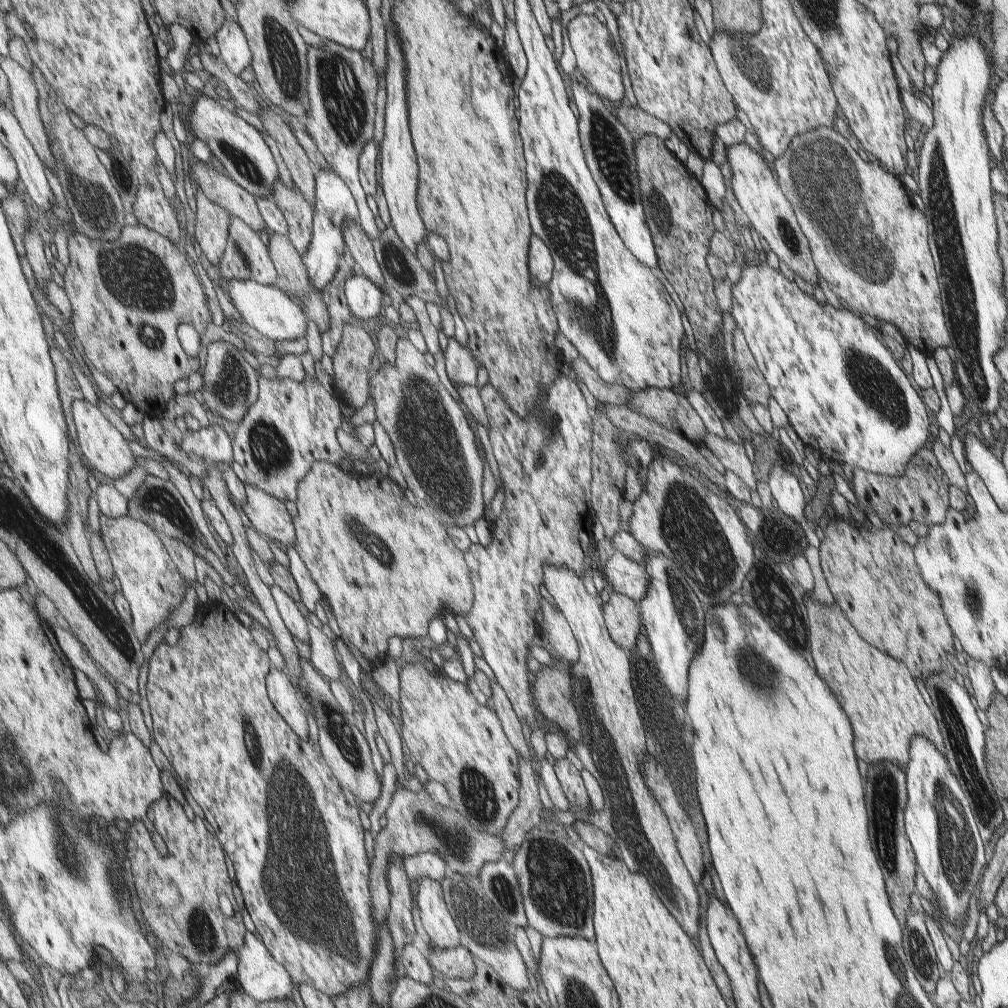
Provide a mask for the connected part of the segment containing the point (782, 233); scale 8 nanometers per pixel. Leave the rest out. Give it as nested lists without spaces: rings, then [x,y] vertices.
[[[744,142],[726,147],[726,159],[731,169],[730,182],[733,194],[741,210],[747,216],[750,226],[753,226],[758,236],[767,242],[770,250],[785,263],[789,270],[812,286],[817,285],[818,278],[815,276],[818,272],[809,256],[808,240],[805,240],[806,236],[801,234],[801,230],[795,222],[793,210],[791,210],[791,203],[785,199],[785,194],[780,189],[778,182],[775,182],[773,172],[765,164],[765,160]]]

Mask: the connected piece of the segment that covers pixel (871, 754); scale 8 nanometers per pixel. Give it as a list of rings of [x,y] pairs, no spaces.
[[[805,590],[800,592],[806,614],[805,634],[808,636],[807,646],[797,650],[801,650],[801,654],[805,654],[809,662],[813,662],[813,666],[817,666],[817,674],[825,678],[827,688],[831,689],[849,718],[853,728],[855,756],[865,764],[890,762],[904,769],[911,741],[917,736],[928,738],[943,752],[941,730],[931,708],[933,702],[926,694],[926,678],[913,674],[903,660],[894,659],[887,652],[880,651],[866,639],[862,639],[835,602],[829,606],[819,604],[816,600],[811,600]]]

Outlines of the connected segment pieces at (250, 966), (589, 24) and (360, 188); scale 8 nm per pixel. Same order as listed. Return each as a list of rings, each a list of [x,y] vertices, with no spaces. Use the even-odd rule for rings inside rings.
[[[248,931],[244,936],[244,945],[239,948],[236,977],[245,992],[262,1003],[274,1000],[285,1001],[286,998],[291,998],[294,986],[298,985],[285,966],[269,952],[263,940],[259,940],[253,932]]]
[[[583,14],[569,20],[565,26],[567,38],[574,57],[576,58],[575,70],[581,72],[585,82],[593,88],[593,92],[602,99],[620,101],[623,98],[623,84],[621,84],[621,56],[611,48],[609,32],[605,25],[593,16]]]
[[[329,39],[324,45],[309,46],[308,49],[310,107],[305,127],[331,168],[348,184],[358,204],[361,224],[374,241],[382,232],[367,204],[368,194],[360,178],[360,166],[362,154],[375,136],[380,76],[374,62],[357,49],[351,50]]]

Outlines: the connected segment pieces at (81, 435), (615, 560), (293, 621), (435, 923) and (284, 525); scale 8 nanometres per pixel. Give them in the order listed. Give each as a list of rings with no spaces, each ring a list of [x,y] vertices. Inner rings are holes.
[[[77,399],[73,403],[73,410],[78,444],[88,464],[111,479],[123,478],[125,474],[129,474],[135,468],[136,456],[133,456],[128,440],[109,422],[99,405],[91,404],[85,399]]]
[[[615,551],[611,558],[606,558],[601,567],[601,574],[613,592],[625,595],[639,604],[646,593],[648,583],[642,564],[626,559]]]
[[[277,585],[272,588],[272,593],[291,634],[301,640],[301,642],[309,644],[309,628],[307,628],[309,624],[307,624],[303,612],[299,610],[297,601],[287,591]]]
[[[433,877],[421,878],[416,898],[419,916],[430,937],[431,946],[444,949],[461,946],[457,922],[449,914],[439,881]]]
[[[251,484],[246,485],[247,502],[241,505],[242,510],[263,537],[277,540],[287,547],[296,544],[296,528],[287,506],[276,496]]]

